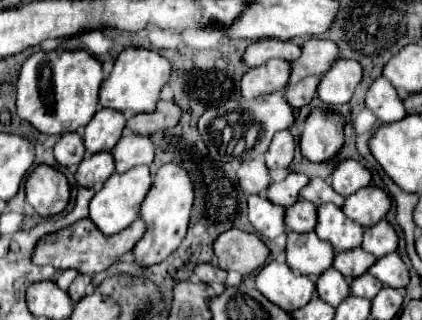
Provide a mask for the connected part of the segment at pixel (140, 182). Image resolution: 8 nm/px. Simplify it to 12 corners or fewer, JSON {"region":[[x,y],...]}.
{"region":[[148,166],[112,174],[90,200],[90,220],[116,234],[138,218]]}

